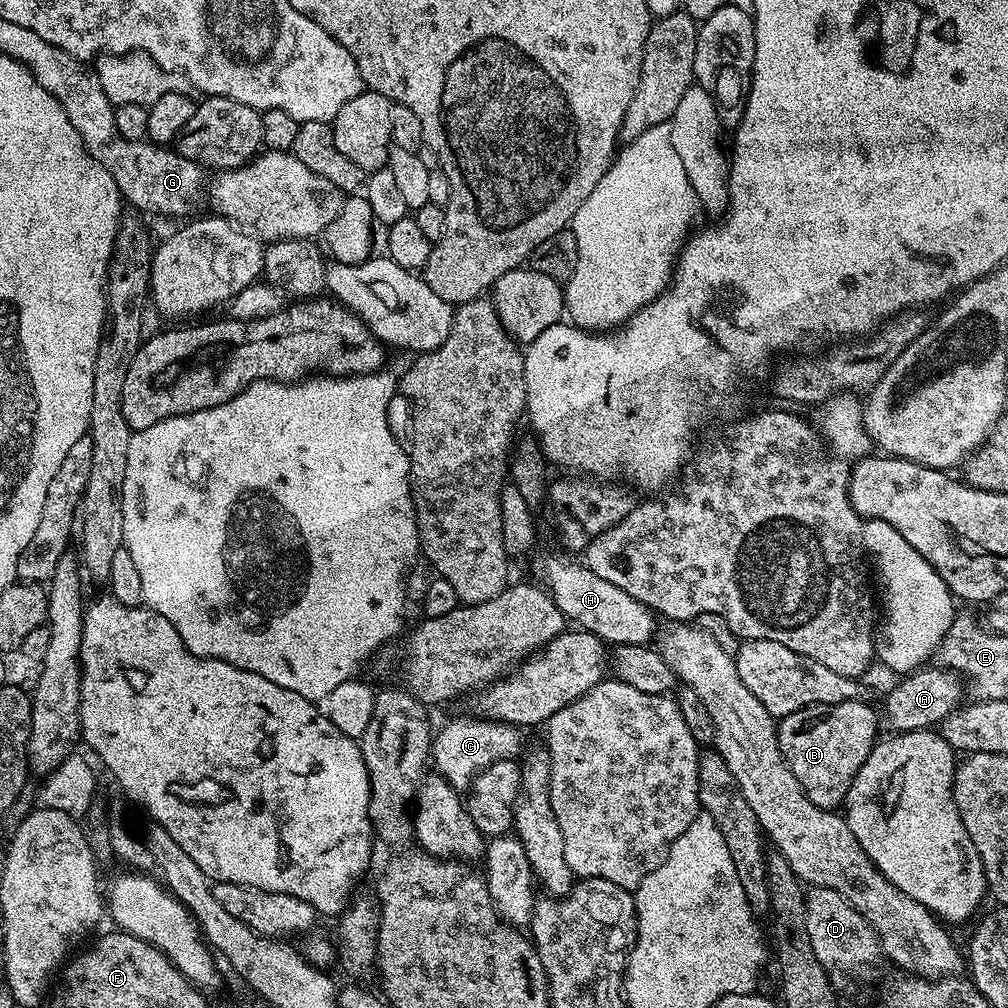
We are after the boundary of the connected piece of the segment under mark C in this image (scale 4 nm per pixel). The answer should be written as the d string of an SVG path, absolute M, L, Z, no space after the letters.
M475 715L472 716L460 716L457 720L450 721L441 732L439 729L439 731L435 733L432 741L430 760L434 765L434 768L436 764L435 771L443 778L443 780L448 780L450 786L454 786L457 790L471 789L473 780L475 780L476 776L482 770L486 770L486 766L497 764L499 760L516 760L526 748L524 736L520 733L523 731L521 731L517 725L503 724L498 720L486 720L477 718Z

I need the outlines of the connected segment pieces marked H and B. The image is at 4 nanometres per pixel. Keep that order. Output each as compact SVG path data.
M540 556L536 560L536 568L540 571L539 583L558 606L565 621L572 623L573 620L577 629L594 634L608 646L651 645L658 632L658 620L652 609L630 598L626 590L618 590L614 582L598 578L598 574L585 568L583 563L576 561L575 564L574 561L567 560L572 558L564 556Z
M847 700L837 704L811 704L789 716L779 717L778 746L806 798L819 808L839 809L846 794L862 770L862 762L878 743L878 712L864 700Z

